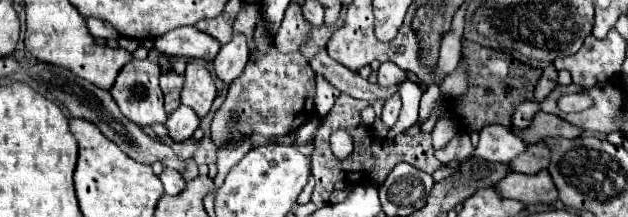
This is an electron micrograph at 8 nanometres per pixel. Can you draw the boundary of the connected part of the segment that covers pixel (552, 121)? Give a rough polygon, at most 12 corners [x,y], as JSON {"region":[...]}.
{"region":[[536,114],[532,126],[516,134],[526,144],[548,136],[578,138],[582,128],[560,116]]}

